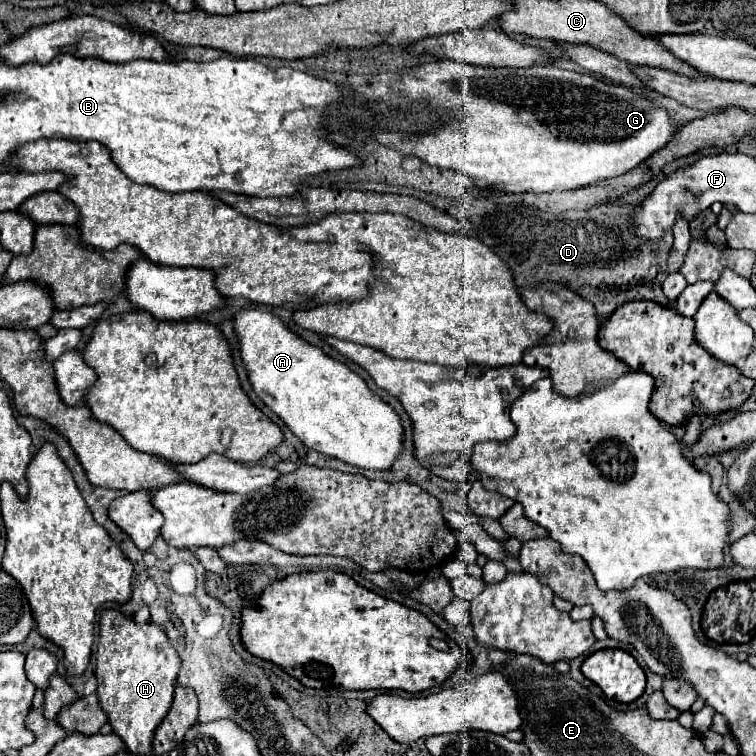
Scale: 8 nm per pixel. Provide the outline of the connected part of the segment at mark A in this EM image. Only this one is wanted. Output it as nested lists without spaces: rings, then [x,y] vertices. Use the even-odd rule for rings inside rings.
[[[249,307],[235,315],[235,333],[241,343],[241,357],[249,373],[249,381],[259,399],[279,415],[285,425],[311,449],[341,459],[349,465],[373,471],[387,471],[403,451],[403,425],[395,409],[373,393],[367,383],[353,373],[345,363],[331,359],[319,347],[309,345],[299,335],[291,333],[279,317],[261,307]]]

